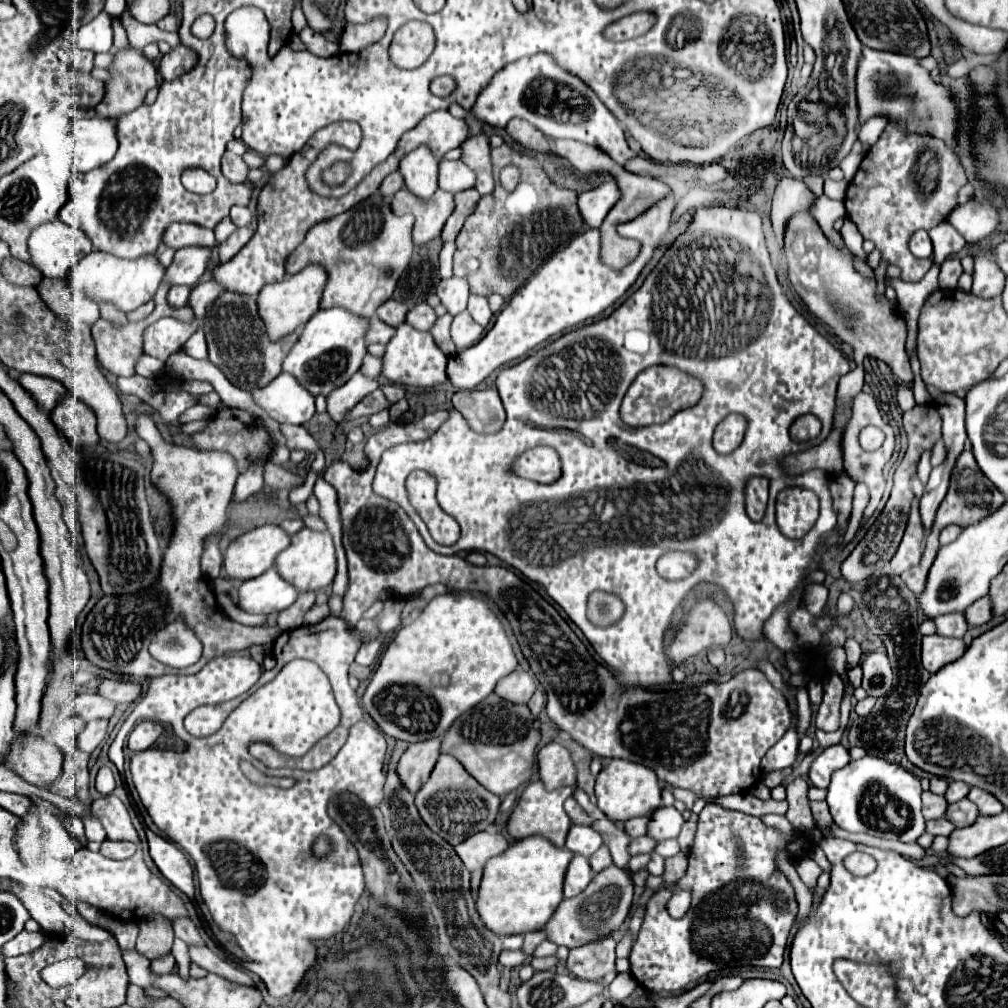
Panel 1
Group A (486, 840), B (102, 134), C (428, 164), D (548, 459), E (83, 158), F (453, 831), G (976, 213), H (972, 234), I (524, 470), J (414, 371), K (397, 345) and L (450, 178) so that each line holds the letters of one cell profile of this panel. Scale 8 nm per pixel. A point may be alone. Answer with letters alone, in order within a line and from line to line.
A
B E
C
D I
F
G H
J K
L

